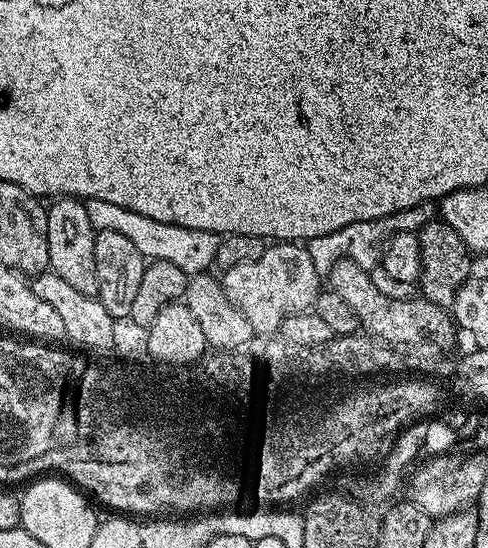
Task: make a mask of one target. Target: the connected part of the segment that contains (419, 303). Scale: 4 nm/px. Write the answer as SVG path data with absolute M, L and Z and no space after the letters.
M341 260L330 267L328 273L329 291L340 294L344 303L352 309L355 321L363 333L369 334L375 340L381 340L391 346L419 346L418 344L435 344L438 348L450 348L454 344L456 324L451 313L445 308L421 298L401 300L388 298L372 286L369 271L351 260Z

